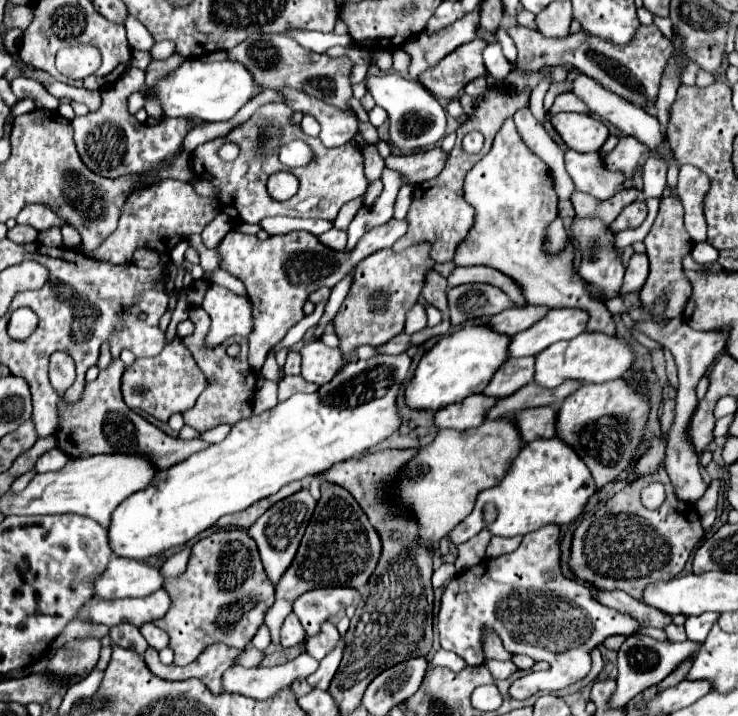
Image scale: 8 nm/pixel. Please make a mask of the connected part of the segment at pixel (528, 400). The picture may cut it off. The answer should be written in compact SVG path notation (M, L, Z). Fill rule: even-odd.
M563 382L563 386L555 390L545 390L537 384L527 384L521 390L517 390L515 394L507 396L507 398L499 398L495 402L495 406L485 414L487 420L497 420L503 418L507 414L525 410L525 408L537 408L537 406L555 406L561 404L573 390L577 390L581 386L581 382Z

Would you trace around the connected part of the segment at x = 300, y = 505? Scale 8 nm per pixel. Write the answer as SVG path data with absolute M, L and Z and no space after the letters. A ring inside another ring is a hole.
M307 488L299 490L297 494L291 494L289 498L285 500L279 500L275 506L271 506L247 532L249 536L257 542L257 548L259 548L259 554L261 554L261 560L263 560L263 566L267 570L267 576L271 578L273 584L279 582L279 578L283 576L283 570L287 570L287 566L291 564L295 552L297 552L297 546L301 542L301 536L309 524L309 518L315 510L315 500L313 496L309 494Z

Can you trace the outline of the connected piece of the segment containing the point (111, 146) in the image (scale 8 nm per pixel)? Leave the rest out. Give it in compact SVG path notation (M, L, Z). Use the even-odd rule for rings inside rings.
M129 68L123 74L123 78L119 78L113 86L105 88L101 92L103 94L101 108L97 112L73 120L77 152L87 168L107 178L119 178L125 174L149 174L157 170L165 158L173 156L173 166L169 170L161 170L161 178L177 178L189 182L193 178L189 156L177 152L181 150L179 146L183 144L183 138L193 128L193 122L189 118L165 118L163 122L155 124L137 122L135 116L127 112L127 96L131 92L145 89L147 89L145 72L139 68Z

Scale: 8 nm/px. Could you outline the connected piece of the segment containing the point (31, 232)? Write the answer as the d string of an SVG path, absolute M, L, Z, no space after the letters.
M15 226L11 230L7 230L7 238L17 242L17 244L27 244L27 242L35 242L37 240L37 232L31 226Z

